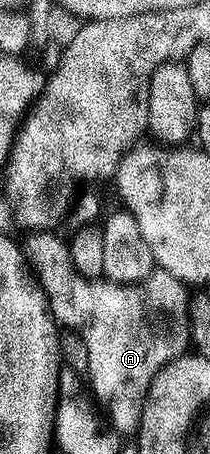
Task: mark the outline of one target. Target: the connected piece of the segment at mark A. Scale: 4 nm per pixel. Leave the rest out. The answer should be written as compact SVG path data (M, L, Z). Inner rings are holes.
M31 233L26 238L26 262L45 293L56 324L76 331L85 341L89 352L85 375L92 396L120 436L134 436L157 373L180 358L192 342L188 284L158 269L139 283L87 279L77 273L70 246L55 233Z

